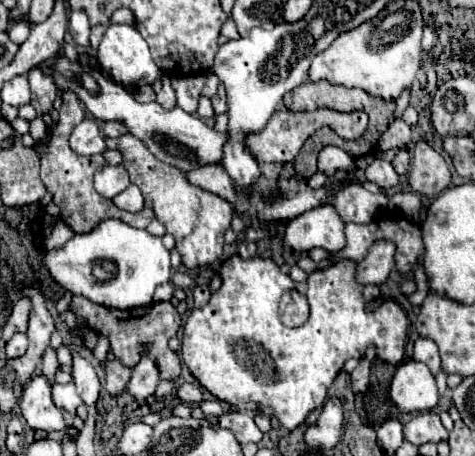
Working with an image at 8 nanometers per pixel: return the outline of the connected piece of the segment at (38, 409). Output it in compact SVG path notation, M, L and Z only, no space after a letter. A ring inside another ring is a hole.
M43 375L33 377L21 397L21 411L33 431L61 431L65 427L61 411L51 399L51 387Z

